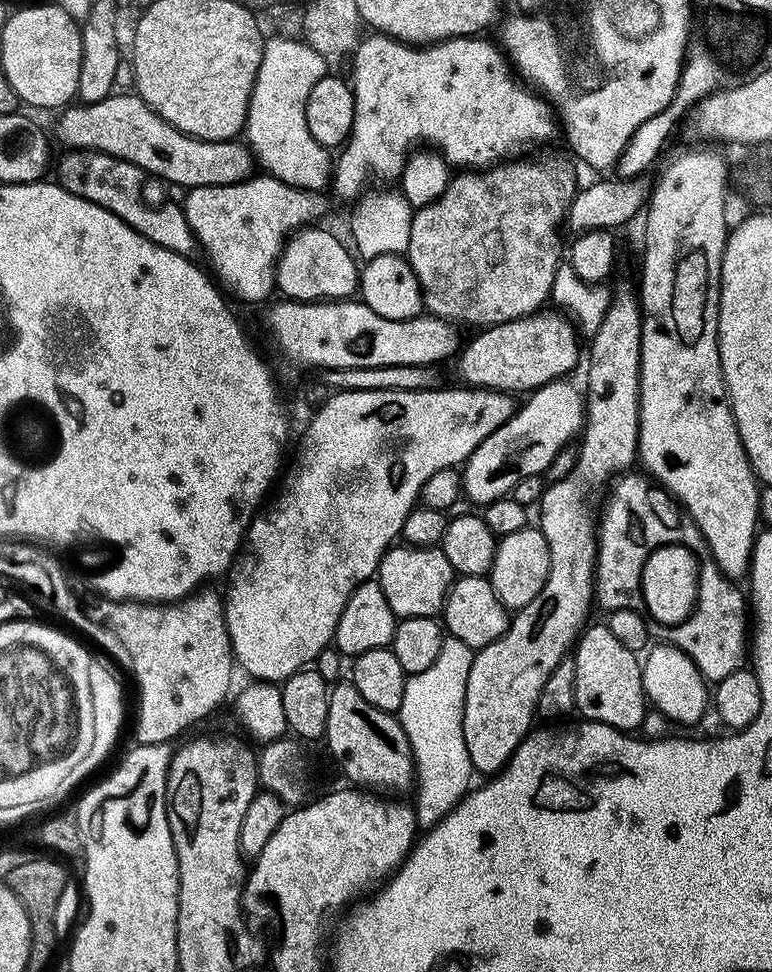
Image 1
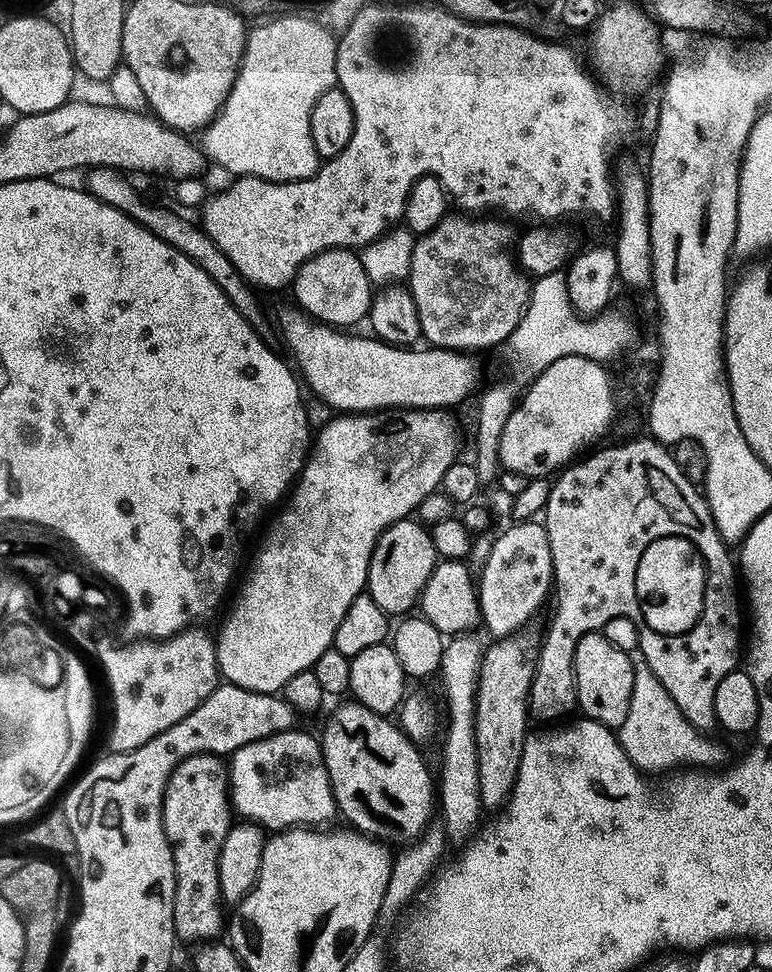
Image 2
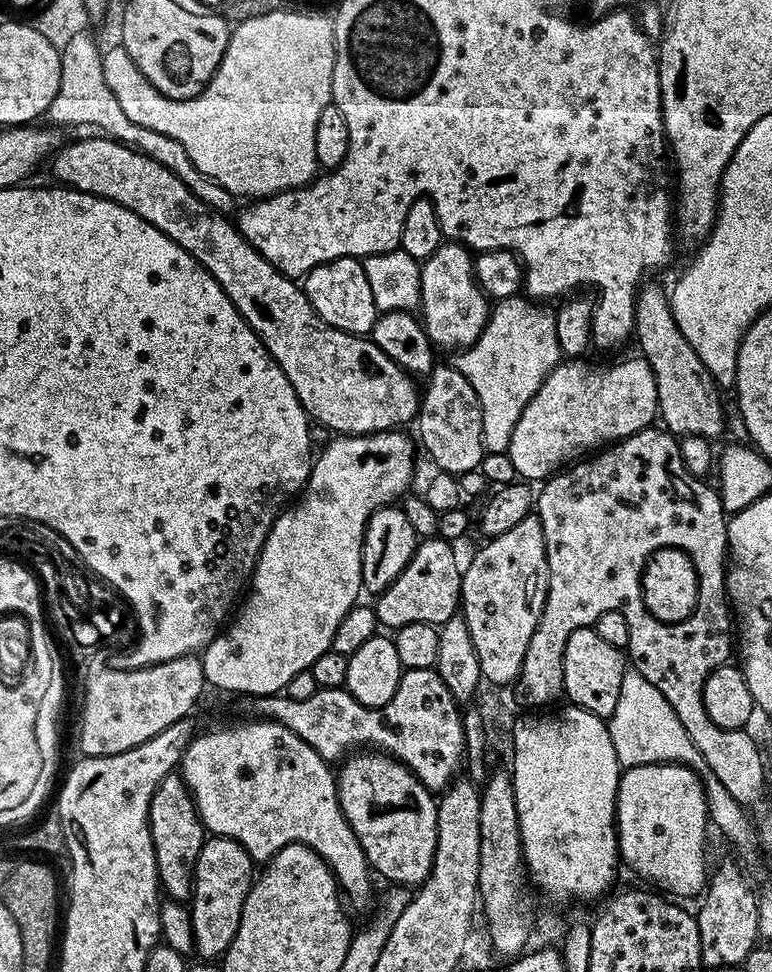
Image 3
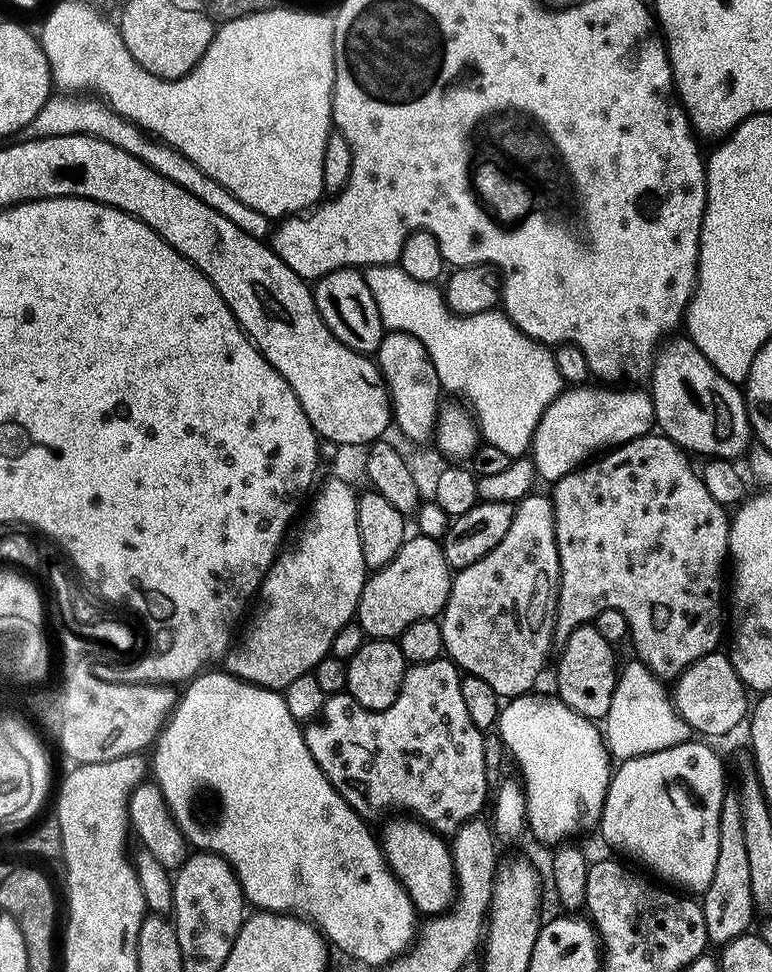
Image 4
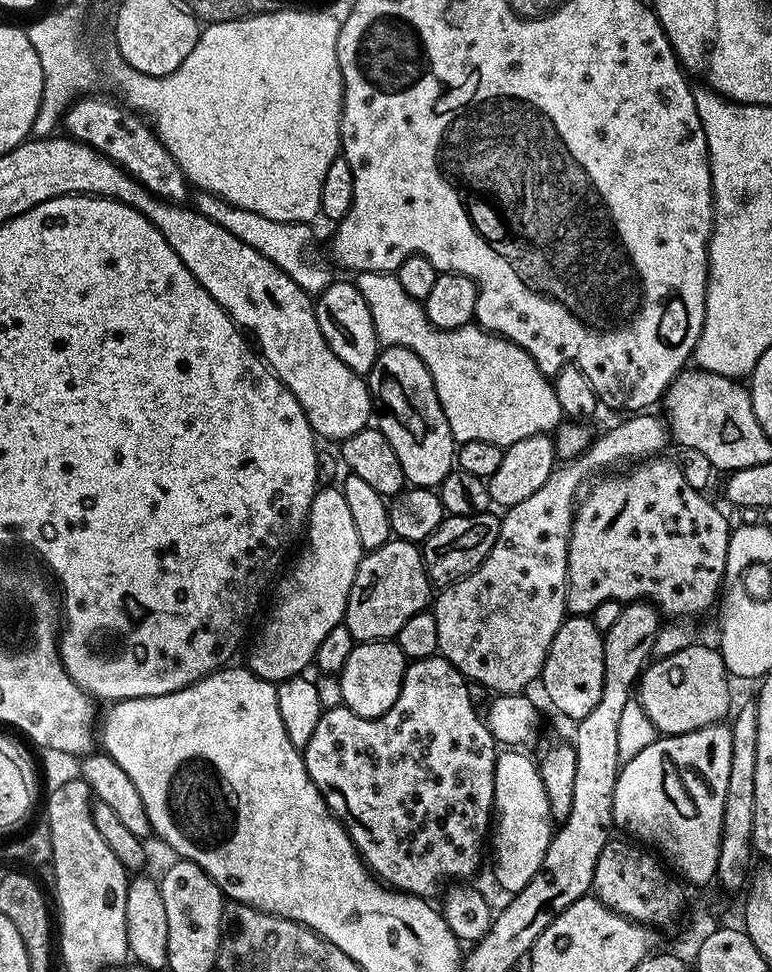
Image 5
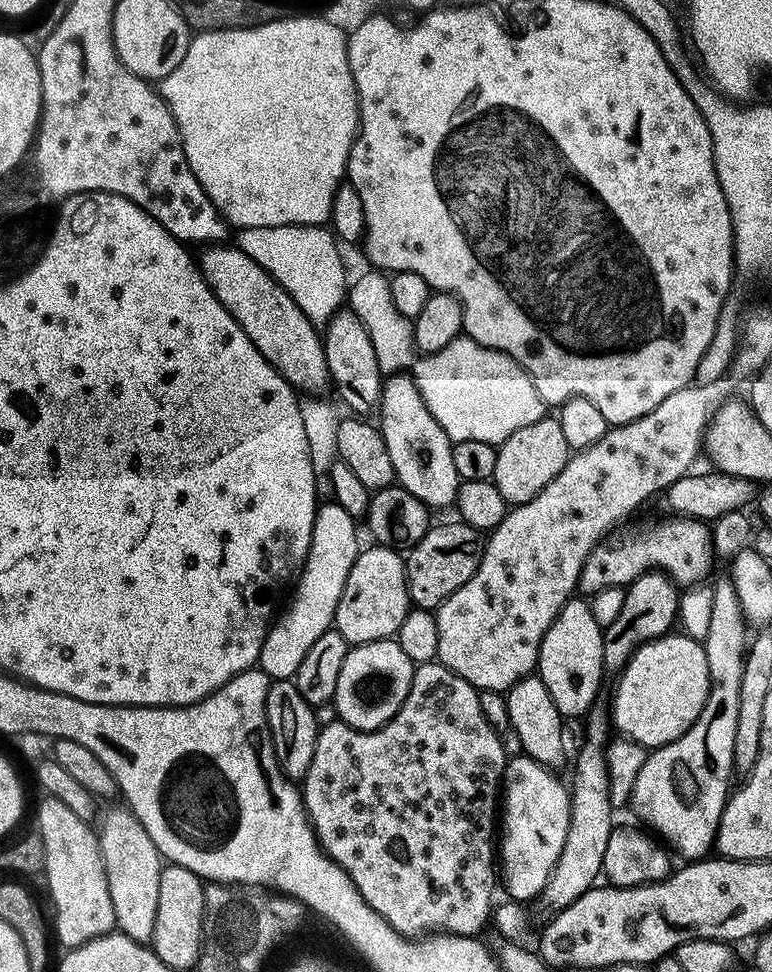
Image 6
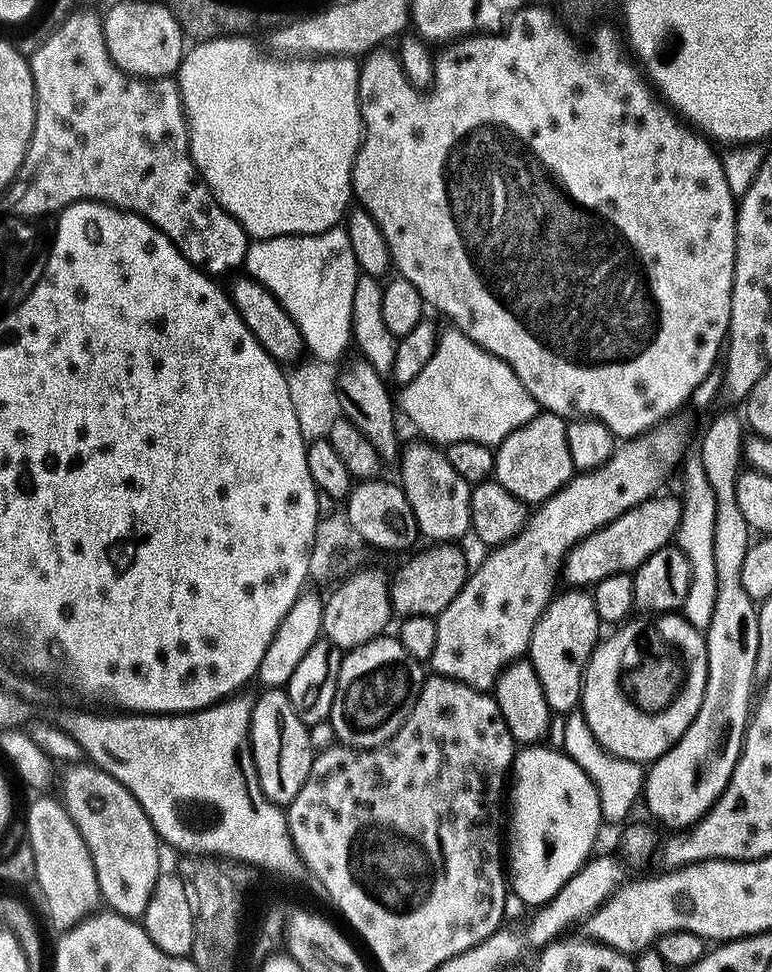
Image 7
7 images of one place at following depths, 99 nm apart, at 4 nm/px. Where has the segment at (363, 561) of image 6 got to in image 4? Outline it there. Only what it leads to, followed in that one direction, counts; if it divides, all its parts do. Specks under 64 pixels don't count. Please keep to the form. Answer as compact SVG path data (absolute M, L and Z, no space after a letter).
M421 534L409 535L398 554L386 566L365 579L354 617L365 637L378 640L398 638L410 622L439 617L452 589L453 568L446 562L441 541Z

